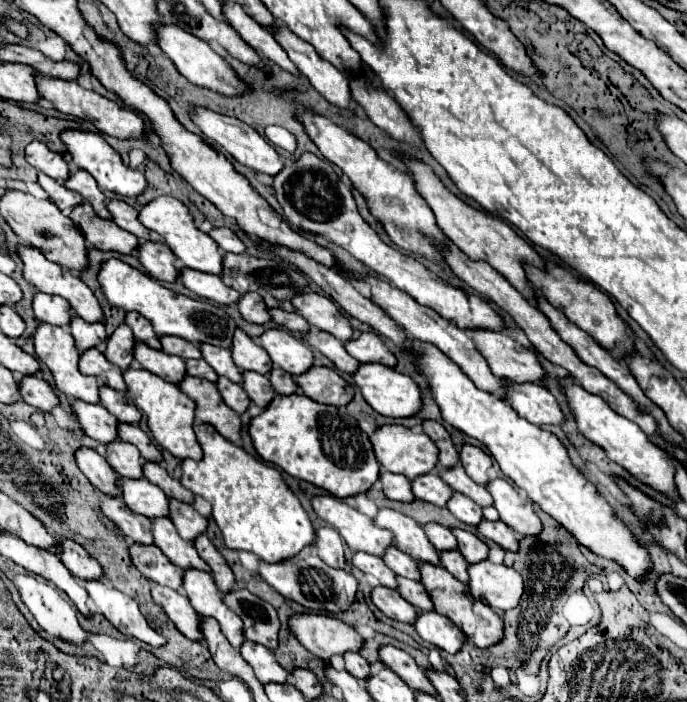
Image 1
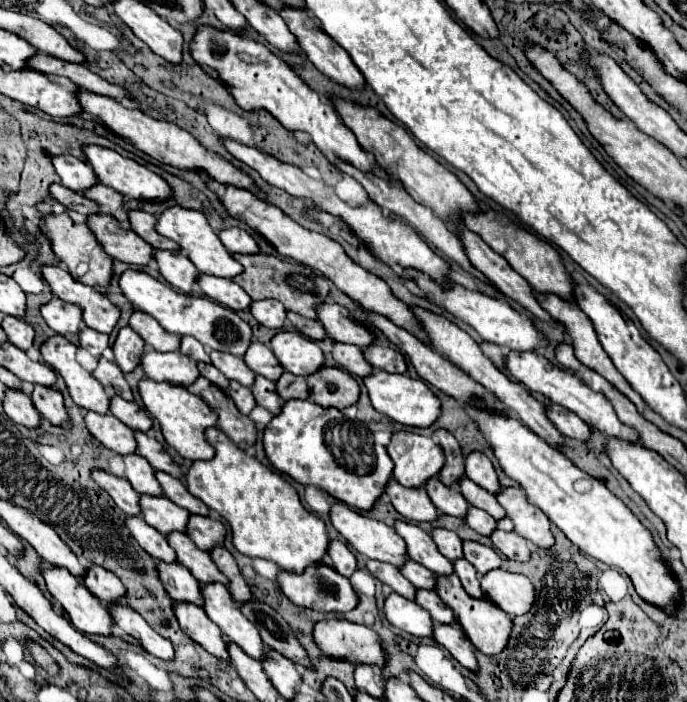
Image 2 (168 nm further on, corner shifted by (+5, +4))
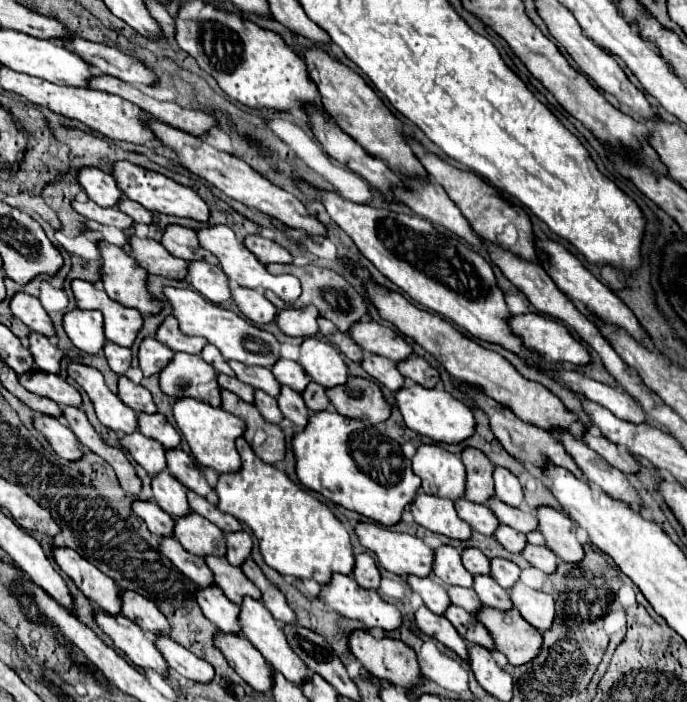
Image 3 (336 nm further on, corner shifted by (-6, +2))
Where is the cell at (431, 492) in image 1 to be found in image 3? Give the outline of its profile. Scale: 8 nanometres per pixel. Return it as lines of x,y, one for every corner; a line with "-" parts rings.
459,498
459,502
455,502
455,508
459,518
465,520
475,532
481,532
485,536
495,536
499,520
495,518
489,506
475,506
473,502

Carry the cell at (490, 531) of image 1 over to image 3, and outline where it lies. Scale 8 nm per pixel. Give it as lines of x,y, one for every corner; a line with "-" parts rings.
527,544
527,550
523,550
523,558
533,564
535,568
543,570
545,574
553,574
559,566
559,558
555,552
551,552
549,548
545,546
533,546
533,544

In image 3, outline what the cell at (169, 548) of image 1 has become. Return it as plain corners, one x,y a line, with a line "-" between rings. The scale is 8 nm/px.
215,556
205,558
205,562
213,570
213,574
215,574
215,584
225,592
225,596
231,602
241,604
241,600
245,596
255,598
255,600
261,600
259,588
243,574
241,568
231,566
225,558
215,558

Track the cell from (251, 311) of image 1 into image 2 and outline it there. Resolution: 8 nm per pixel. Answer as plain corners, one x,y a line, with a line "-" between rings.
256,300
250,304
250,314
268,328
282,328
286,320
286,308
278,300

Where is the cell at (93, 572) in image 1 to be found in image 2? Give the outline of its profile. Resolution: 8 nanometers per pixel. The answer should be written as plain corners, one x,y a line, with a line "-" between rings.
90,564
86,568
86,574
82,576
82,584
98,598
102,598
106,604
118,602
120,596
124,596
124,586
116,578
116,574
108,572
106,568
100,568
98,564

